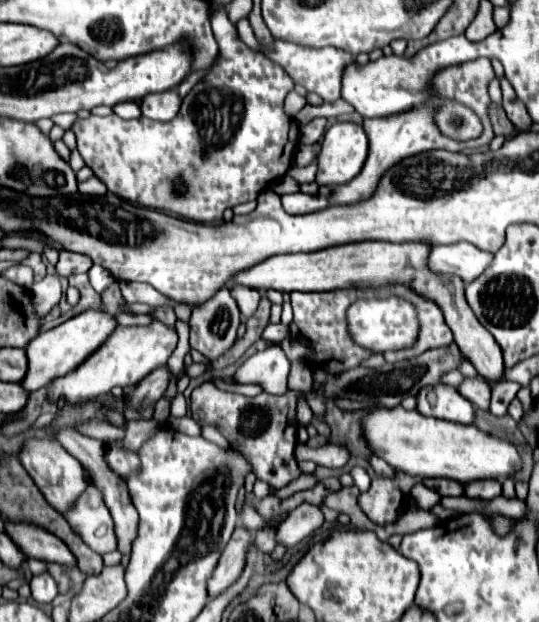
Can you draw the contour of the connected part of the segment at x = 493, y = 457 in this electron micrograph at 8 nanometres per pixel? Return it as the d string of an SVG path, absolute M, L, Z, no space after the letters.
M402 406L396 408L376 408L368 412L362 418L362 434L370 446L370 450L386 460L394 470L404 470L406 474L420 476L420 478L450 478L460 484L472 482L472 480L484 480L484 478L508 478L520 468L520 454L516 448L500 438L494 438L476 426L464 426L448 420L428 418L422 416L418 410L404 410Z

